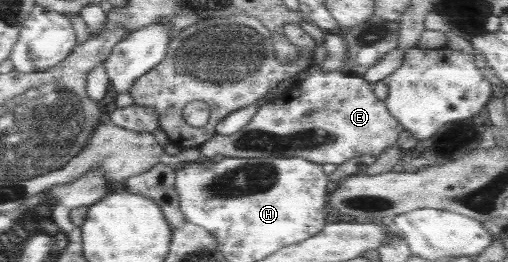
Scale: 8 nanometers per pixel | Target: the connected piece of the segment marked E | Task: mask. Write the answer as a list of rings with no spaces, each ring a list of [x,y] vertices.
[[[311,66],[308,69],[308,75],[297,85],[289,89],[283,97],[277,98],[276,100],[271,100],[269,103],[264,104],[258,108],[258,111],[253,115],[248,125],[245,125],[240,131],[233,133],[232,135],[218,135],[216,133],[200,147],[201,155],[206,157],[214,157],[214,155],[223,155],[225,157],[238,157],[238,158],[253,158],[253,157],[301,157],[308,161],[316,162],[317,164],[334,163],[340,165],[353,157],[358,155],[370,155],[379,156],[385,149],[390,148],[395,145],[396,140],[400,137],[403,132],[403,126],[385,107],[384,100],[379,100],[376,98],[373,92],[373,83],[364,80],[363,76],[352,75],[350,73],[346,74],[341,70],[336,71],[324,71],[319,67]]]

